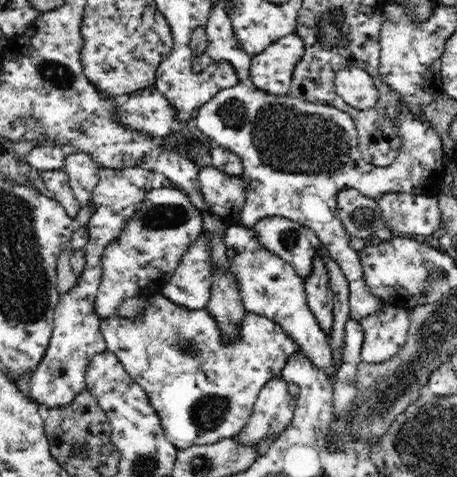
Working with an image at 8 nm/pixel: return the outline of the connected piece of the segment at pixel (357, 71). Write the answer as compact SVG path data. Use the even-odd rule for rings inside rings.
M345 66L336 74L334 91L346 104L358 110L371 109L379 100L374 79L358 66Z

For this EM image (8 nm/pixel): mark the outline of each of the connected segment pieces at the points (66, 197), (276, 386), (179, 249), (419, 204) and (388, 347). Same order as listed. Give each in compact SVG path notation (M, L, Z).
M46 170L40 174L46 184L49 197L58 201L66 209L67 215L76 220L81 204L70 188L68 173L64 170Z
M272 379L261 388L250 420L235 436L239 444L261 447L278 438L294 417L296 399L291 389L282 379Z
M163 186L150 189L119 235L103 248L102 278L95 300L96 315L112 318L117 316L118 306L126 298L141 296L150 299L163 294L164 286L174 276L182 255L202 232L201 211L194 208L180 189Z
M386 192L377 200L389 234L428 236L440 231L441 210L438 197Z
M386 307L360 320L365 338L361 358L368 364L383 363L403 348L410 326L409 312Z

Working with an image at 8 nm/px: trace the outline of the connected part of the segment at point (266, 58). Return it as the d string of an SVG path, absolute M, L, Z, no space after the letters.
M290 33L273 42L264 52L251 57L250 79L260 91L284 96L290 90L294 68L304 56L304 41Z

